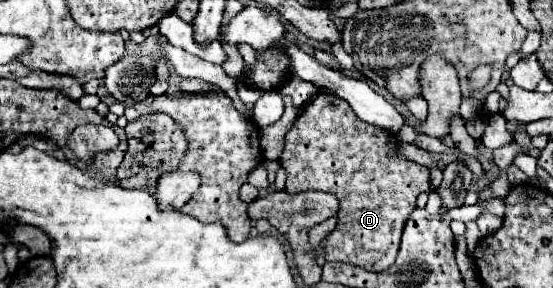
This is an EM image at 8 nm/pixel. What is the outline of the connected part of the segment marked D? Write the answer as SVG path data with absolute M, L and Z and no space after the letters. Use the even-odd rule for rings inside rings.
M319 90L319 94L305 106L305 110L297 116L293 128L287 132L285 150L279 158L279 164L287 172L285 190L291 194L321 190L331 192L339 200L337 226L323 242L327 262L347 262L373 272L387 270L395 262L405 220L409 218L409 212L415 210L417 196L421 192L427 192L431 186L429 170L425 166L393 156L391 150L395 150L395 136L391 132L359 120L349 104L345 104L345 100L323 90Z

